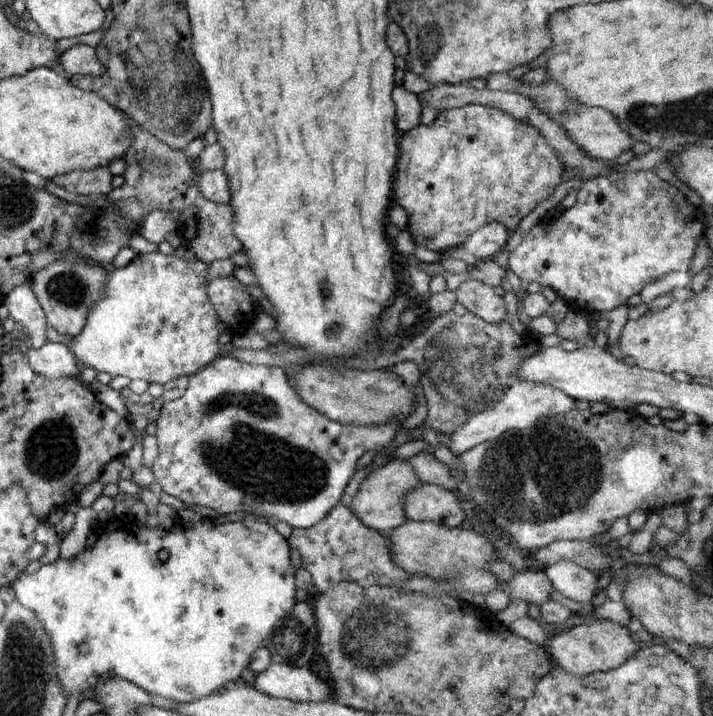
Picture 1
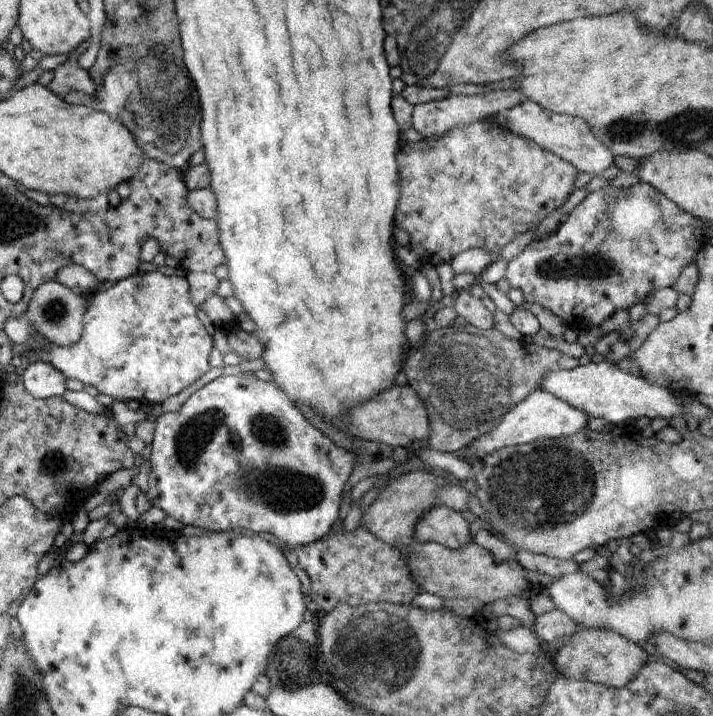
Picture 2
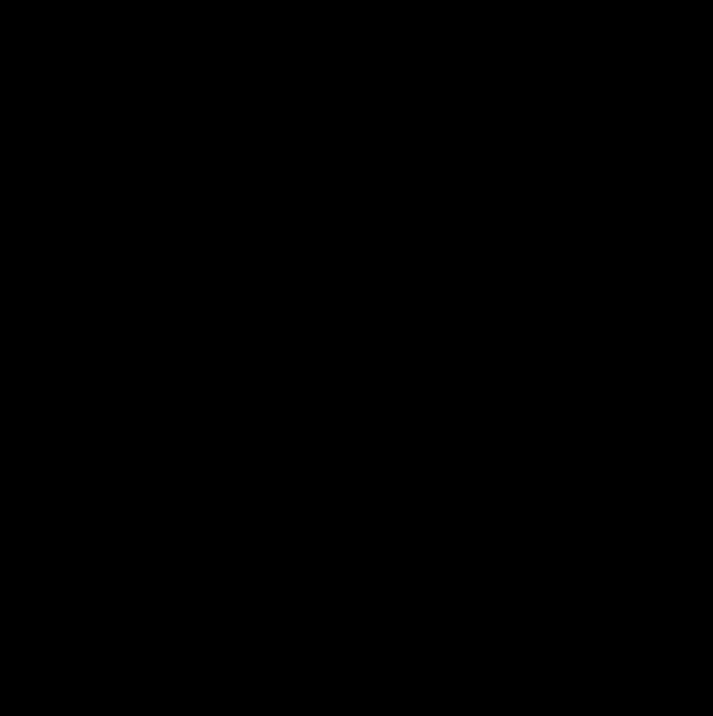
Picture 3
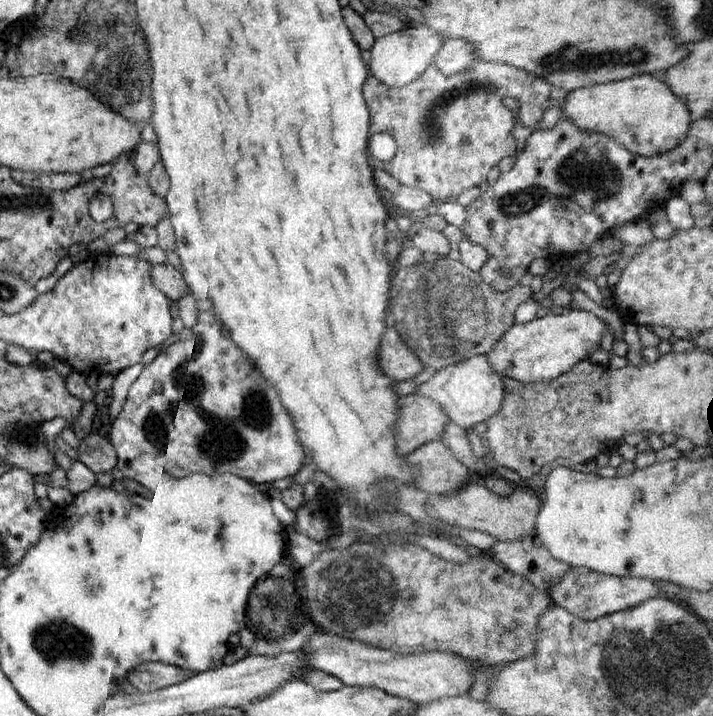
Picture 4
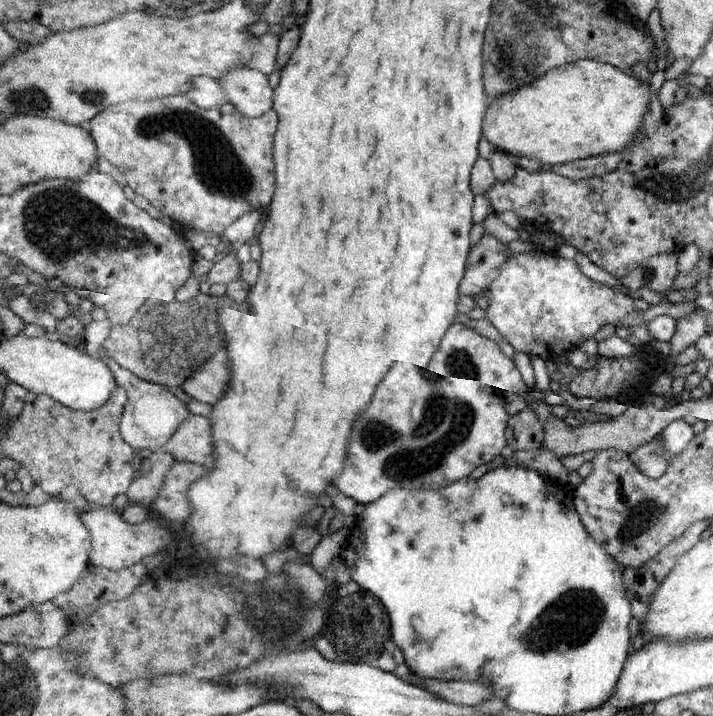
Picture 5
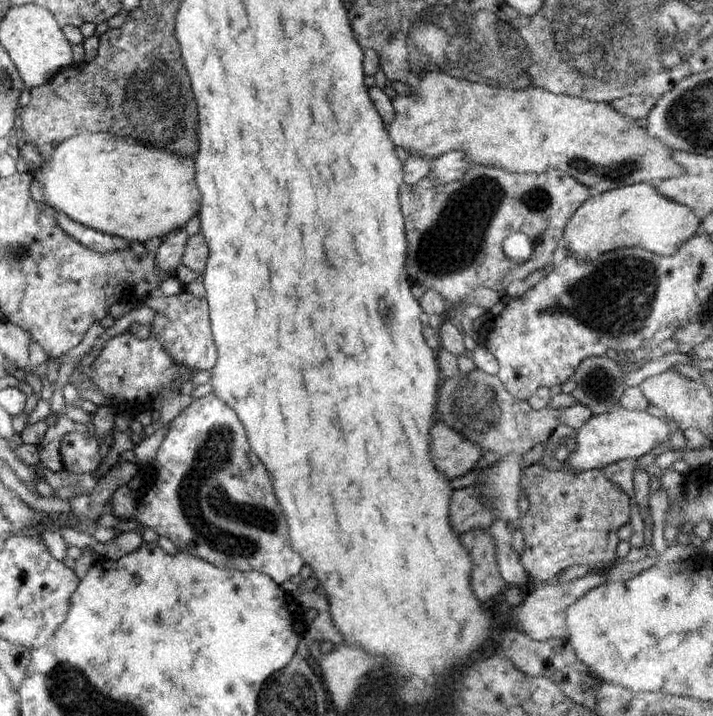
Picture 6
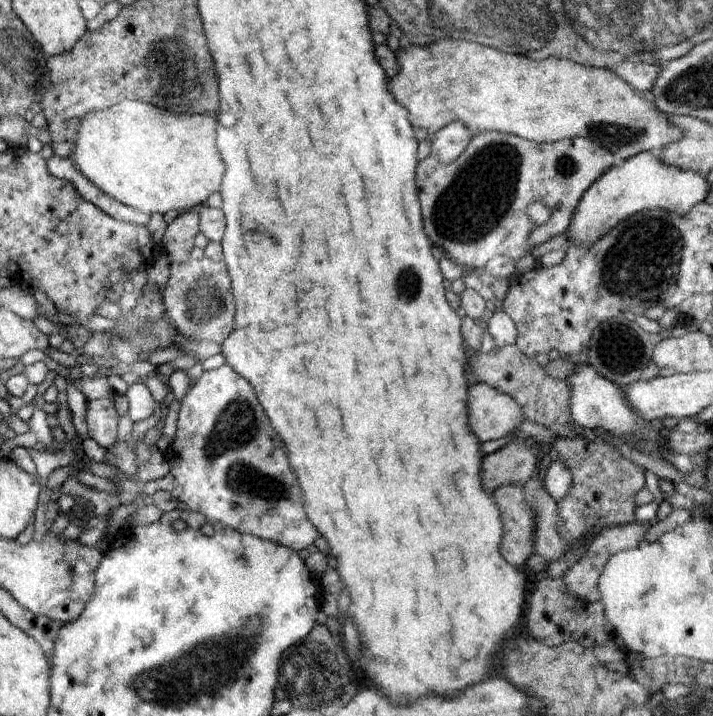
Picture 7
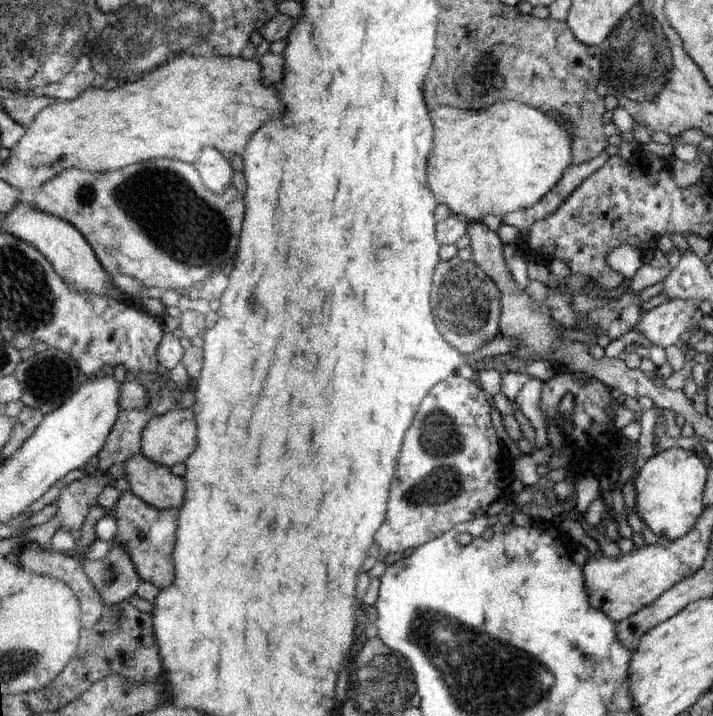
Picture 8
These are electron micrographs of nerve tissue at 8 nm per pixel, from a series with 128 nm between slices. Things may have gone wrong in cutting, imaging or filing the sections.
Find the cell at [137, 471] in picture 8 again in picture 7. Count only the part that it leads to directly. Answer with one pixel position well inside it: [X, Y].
[516, 464]

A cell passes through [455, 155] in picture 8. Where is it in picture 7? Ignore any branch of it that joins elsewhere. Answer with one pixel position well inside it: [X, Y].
[153, 160]

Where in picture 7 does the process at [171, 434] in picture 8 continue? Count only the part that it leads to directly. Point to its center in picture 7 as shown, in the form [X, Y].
[492, 414]

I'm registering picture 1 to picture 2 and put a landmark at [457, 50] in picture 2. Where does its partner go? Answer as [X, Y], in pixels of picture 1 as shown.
[465, 35]

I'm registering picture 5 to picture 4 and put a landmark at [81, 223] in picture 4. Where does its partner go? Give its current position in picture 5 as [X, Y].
[564, 210]

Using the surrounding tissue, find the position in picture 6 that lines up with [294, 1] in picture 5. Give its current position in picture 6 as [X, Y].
[378, 71]

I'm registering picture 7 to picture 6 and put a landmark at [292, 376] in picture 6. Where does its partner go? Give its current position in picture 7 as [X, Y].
[309, 344]

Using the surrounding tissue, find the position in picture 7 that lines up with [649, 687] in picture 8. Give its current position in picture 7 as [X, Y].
[46, 695]

